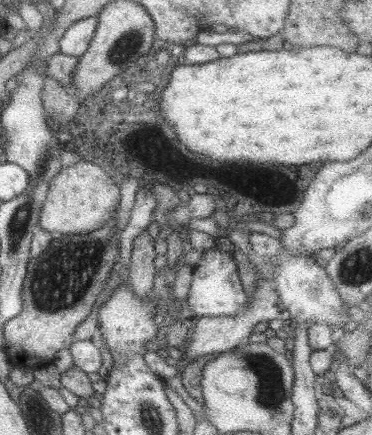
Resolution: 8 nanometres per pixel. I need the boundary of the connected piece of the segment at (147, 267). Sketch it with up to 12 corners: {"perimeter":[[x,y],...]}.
{"perimeter":[[143,230],[134,240],[128,280],[139,300],[153,290],[157,255]]}

